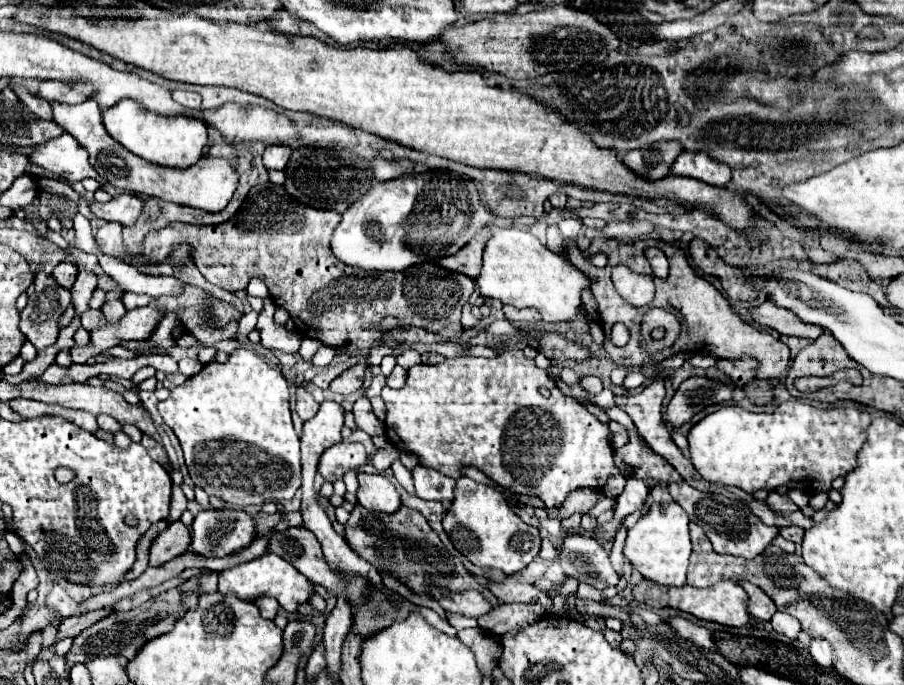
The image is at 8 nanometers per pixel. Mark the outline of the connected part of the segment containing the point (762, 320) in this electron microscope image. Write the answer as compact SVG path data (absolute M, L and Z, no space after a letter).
M765 300L763 304L759 304L753 310L749 310L747 312L747 320L759 322L763 326L769 326L769 328L777 330L781 335L809 338L809 340L817 340L821 336L821 332L823 332L823 328L801 322L793 312L789 312L785 308L779 308L773 302L769 302L769 300Z

